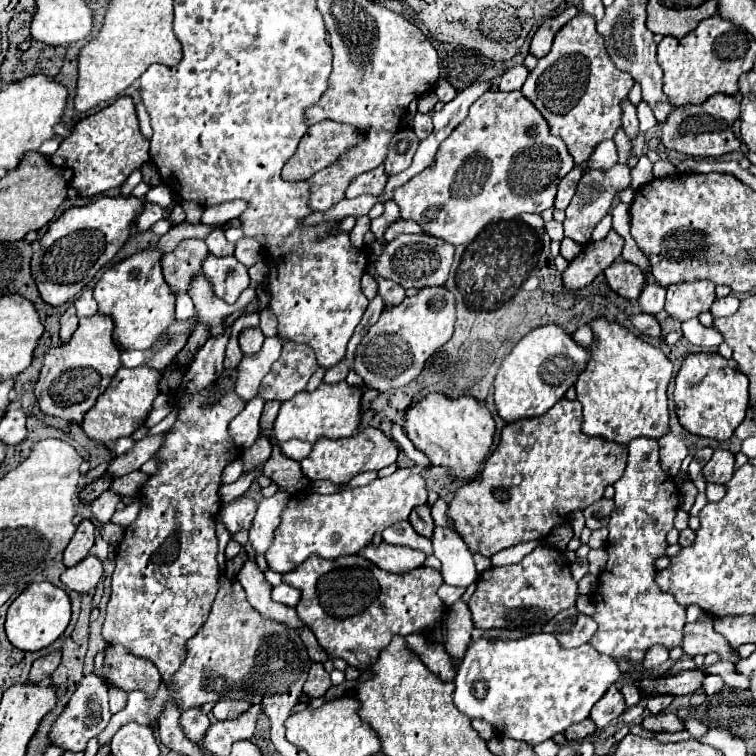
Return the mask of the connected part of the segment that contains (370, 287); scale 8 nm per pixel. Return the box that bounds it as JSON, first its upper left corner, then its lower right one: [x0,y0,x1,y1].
[361,274,377,300]

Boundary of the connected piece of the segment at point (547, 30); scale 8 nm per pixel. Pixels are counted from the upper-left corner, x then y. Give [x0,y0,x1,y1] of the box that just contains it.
[529,6,577,60]

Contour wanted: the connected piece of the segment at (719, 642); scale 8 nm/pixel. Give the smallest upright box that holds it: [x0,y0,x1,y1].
[681,622,737,662]

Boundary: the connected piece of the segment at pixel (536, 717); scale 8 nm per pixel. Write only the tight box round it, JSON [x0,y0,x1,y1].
[455,632,621,746]

